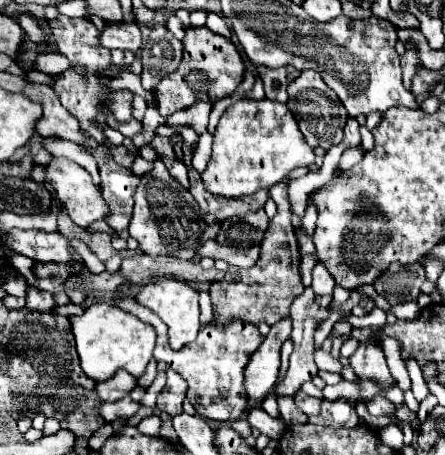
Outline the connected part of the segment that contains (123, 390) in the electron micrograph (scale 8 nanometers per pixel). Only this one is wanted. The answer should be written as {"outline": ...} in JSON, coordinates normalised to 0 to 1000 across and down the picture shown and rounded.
{"outline":[[[265,811],[265,820],[247,829],[247,837],[216,842],[216,864],[229,881],[265,881],[279,868],[288,868],[301,851],[306,851],[306,833],[292,829],[292,820],[283,820],[279,811]]]}

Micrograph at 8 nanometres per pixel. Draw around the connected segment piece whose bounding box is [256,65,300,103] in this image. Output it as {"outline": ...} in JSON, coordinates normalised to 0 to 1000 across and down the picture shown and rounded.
{"outline":[[[643,143],[629,152],[602,152],[602,147],[575,147],[584,174],[593,178],[593,200],[598,213],[611,222],[629,222],[643,226],[647,209],[643,209],[643,191],[652,187],[652,178],[661,178],[674,165],[674,152]]]}

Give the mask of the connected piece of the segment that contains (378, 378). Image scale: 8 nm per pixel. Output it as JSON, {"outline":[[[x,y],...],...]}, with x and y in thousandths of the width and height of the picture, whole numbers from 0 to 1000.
{"outline":[[[854,749],[809,754],[804,767],[787,780],[787,807],[796,811],[804,829],[809,881],[818,886],[836,881],[840,873],[863,868],[872,851],[890,846],[867,802],[867,785],[863,785]]]}

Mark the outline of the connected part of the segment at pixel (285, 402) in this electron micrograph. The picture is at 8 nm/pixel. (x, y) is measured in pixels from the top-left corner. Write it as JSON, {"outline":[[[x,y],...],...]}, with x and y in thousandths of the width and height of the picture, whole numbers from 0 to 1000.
{"outline":[[[629,873],[629,877],[625,877],[625,895],[629,895],[634,921],[643,925],[643,934],[692,930],[692,916],[661,890],[661,877],[656,877],[656,873]]]}

